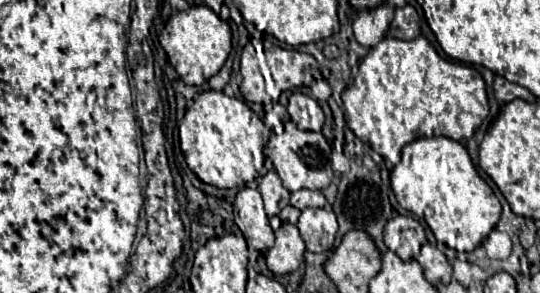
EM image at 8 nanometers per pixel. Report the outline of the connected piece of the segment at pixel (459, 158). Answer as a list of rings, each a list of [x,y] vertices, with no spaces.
[[[420,137],[408,143],[390,181],[398,203],[424,219],[438,243],[456,251],[474,251],[496,227],[502,213],[498,197],[478,175],[466,147],[448,137]]]

